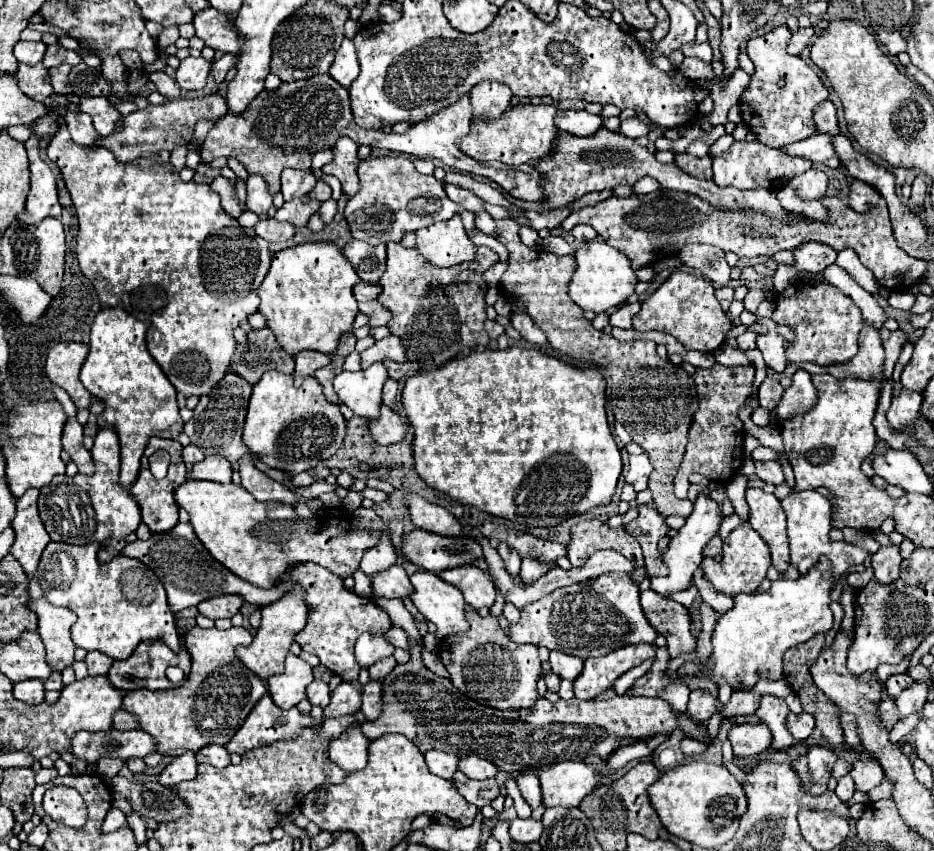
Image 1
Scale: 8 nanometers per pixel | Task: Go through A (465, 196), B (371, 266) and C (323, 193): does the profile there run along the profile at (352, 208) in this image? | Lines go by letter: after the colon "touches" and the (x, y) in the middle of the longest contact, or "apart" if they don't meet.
A: touches (455, 202)
B: touches (368, 242)
C: apart

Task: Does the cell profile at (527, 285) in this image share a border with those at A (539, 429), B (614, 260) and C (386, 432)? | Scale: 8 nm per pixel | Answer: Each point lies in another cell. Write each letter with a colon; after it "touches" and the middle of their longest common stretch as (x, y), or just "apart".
A: touches (581, 365)
B: touches (569, 285)
C: apart

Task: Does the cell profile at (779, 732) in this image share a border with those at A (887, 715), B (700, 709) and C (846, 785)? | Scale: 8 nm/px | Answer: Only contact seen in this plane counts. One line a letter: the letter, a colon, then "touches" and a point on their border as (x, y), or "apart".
A: apart
B: apart
C: apart

